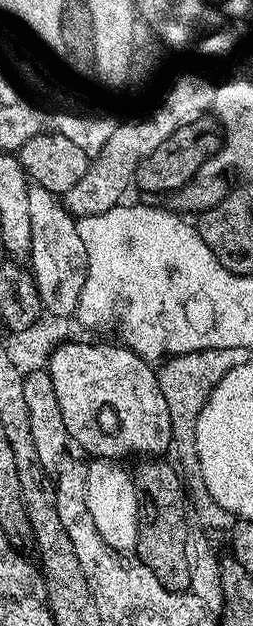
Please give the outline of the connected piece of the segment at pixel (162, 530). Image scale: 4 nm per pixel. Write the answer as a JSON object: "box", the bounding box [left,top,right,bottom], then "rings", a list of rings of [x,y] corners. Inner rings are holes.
{"box":[132,460,190,592],"rings":[[[142,460],[138,467],[133,467],[132,477],[134,479],[134,487],[138,489],[138,539],[134,545],[133,553],[136,555],[139,562],[143,562],[146,567],[156,576],[156,580],[160,580],[160,584],[164,584],[166,590],[175,592],[186,592],[190,589],[190,569],[188,568],[188,560],[186,559],[186,552],[184,544],[186,543],[186,536],[188,527],[186,527],[186,514],[188,518],[188,499],[186,490],[182,486],[182,478],[178,475],[177,469],[169,461],[166,460]]]}

